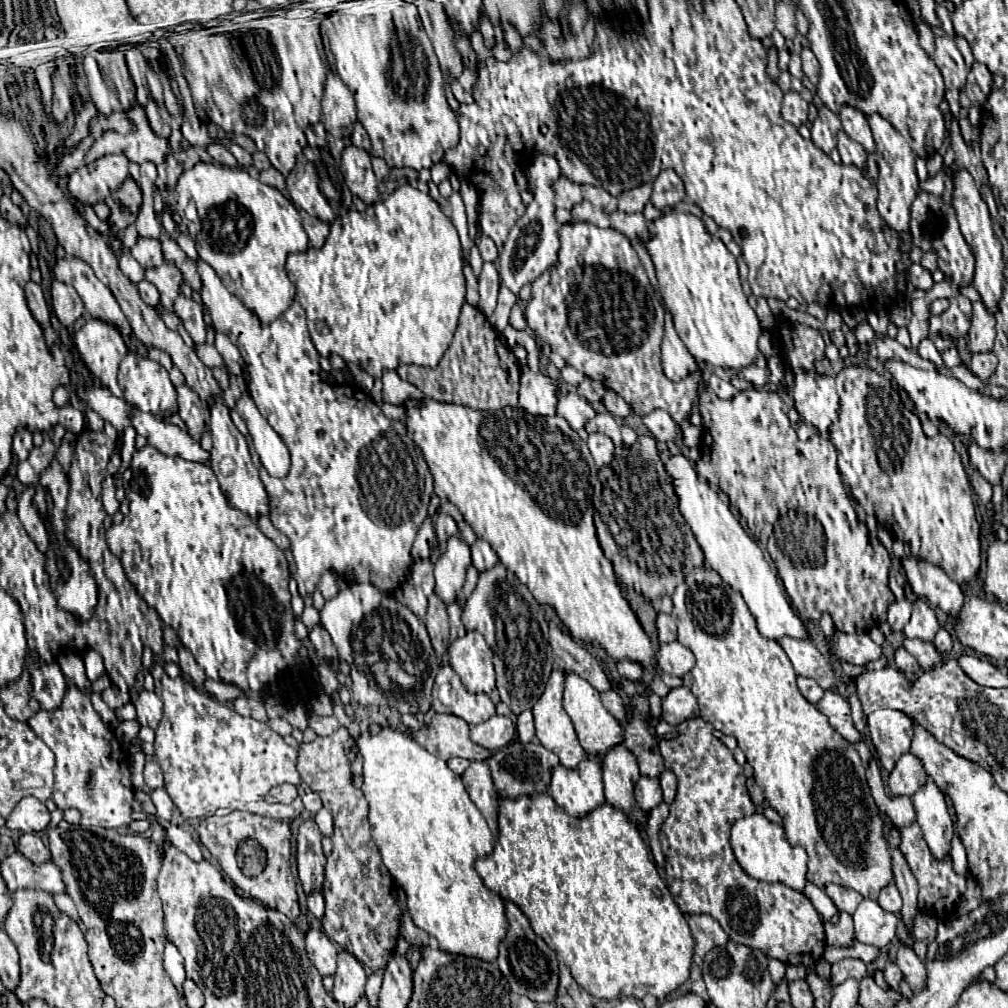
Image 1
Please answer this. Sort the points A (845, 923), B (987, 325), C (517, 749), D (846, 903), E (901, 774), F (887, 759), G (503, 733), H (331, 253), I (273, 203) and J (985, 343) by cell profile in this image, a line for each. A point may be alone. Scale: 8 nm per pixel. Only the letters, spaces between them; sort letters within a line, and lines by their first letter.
A
B J
C
D
E
F
G
H
I

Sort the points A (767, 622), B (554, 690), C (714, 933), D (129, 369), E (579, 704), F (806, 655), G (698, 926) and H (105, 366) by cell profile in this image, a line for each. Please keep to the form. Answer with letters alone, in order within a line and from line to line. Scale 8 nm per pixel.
A
B
C G
D
E
F
H

